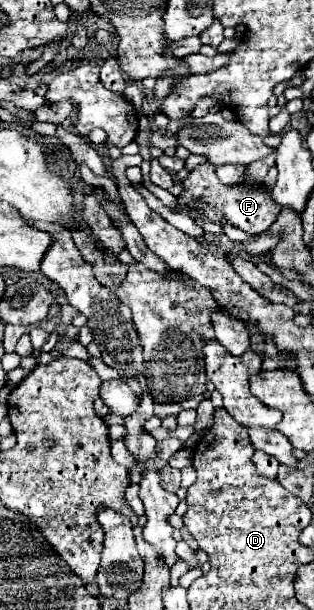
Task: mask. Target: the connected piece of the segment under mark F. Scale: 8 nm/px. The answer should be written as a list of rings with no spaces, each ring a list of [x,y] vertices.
[[[201,164],[195,170],[189,172],[189,176],[183,180],[183,192],[177,196],[177,206],[181,208],[192,208],[192,202],[201,200],[207,205],[203,209],[195,209],[204,219],[220,224],[223,220],[225,223],[251,234],[263,234],[265,230],[269,230],[269,226],[277,220],[277,214],[281,212],[281,206],[277,202],[273,202],[271,194],[253,182],[243,182],[239,186],[227,186],[223,182],[219,182],[217,174],[215,174],[215,166],[211,164]]]

